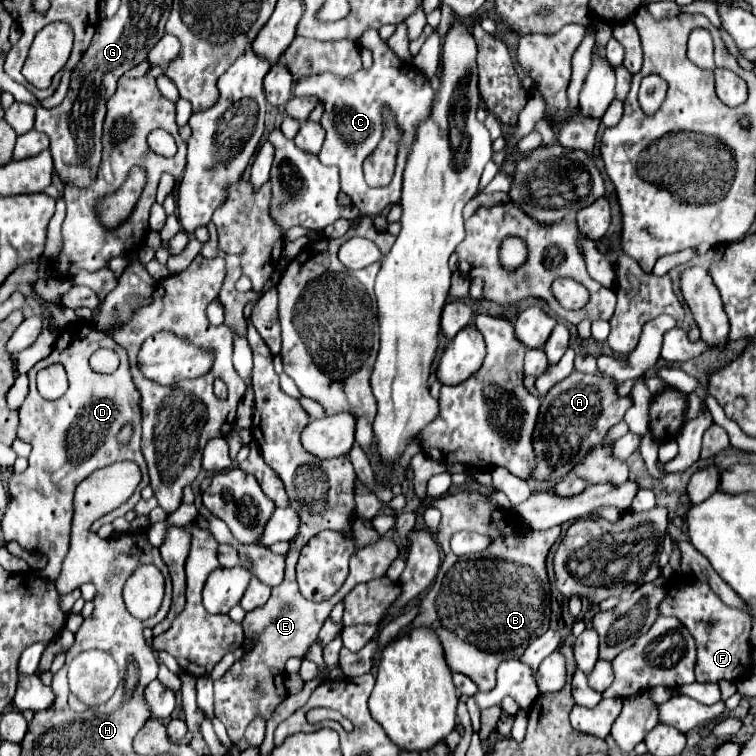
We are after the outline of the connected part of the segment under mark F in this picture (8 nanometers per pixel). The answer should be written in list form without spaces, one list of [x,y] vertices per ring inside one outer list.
[[[687,582],[677,588],[669,584],[667,596],[659,604],[659,616],[675,616],[693,634],[697,642],[697,682],[737,682],[751,668],[751,620],[741,616],[739,608],[725,606],[721,598],[709,588],[707,582]]]

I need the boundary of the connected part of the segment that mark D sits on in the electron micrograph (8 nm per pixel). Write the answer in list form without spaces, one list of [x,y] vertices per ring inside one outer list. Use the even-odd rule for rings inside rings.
[[[73,324],[69,328],[65,328],[57,342],[55,342],[55,348],[53,352],[43,358],[41,362],[37,362],[31,370],[29,370],[29,394],[19,410],[19,416],[21,416],[21,424],[19,424],[19,432],[17,436],[25,442],[29,442],[33,446],[31,450],[31,456],[29,456],[29,466],[23,474],[11,474],[9,478],[9,506],[7,506],[7,512],[3,516],[3,522],[1,522],[1,530],[3,530],[3,538],[5,542],[11,542],[15,540],[21,548],[25,550],[31,550],[31,552],[41,552],[47,556],[47,570],[41,572],[41,576],[49,578],[49,580],[55,580],[61,572],[61,564],[63,564],[63,558],[69,550],[69,538],[71,538],[71,520],[73,520],[73,494],[75,494],[75,488],[89,476],[93,474],[95,470],[99,468],[105,468],[109,464],[115,464],[115,462],[121,462],[121,460],[131,460],[135,462],[139,468],[141,468],[141,482],[135,490],[135,494],[123,504],[119,506],[117,510],[113,510],[103,518],[99,518],[91,530],[97,532],[103,524],[107,522],[113,522],[115,518],[125,516],[127,510],[133,510],[133,506],[139,502],[139,492],[149,484],[149,474],[147,474],[147,464],[145,464],[145,458],[141,454],[141,408],[139,408],[139,392],[137,388],[133,386],[133,380],[131,380],[131,372],[129,372],[129,364],[127,364],[127,352],[125,348],[121,348],[117,342],[113,342],[113,338],[109,334],[103,334],[99,330],[95,330],[91,324]],[[99,348],[111,348],[115,350],[119,356],[121,356],[121,364],[117,368],[117,372],[113,374],[97,374],[89,368],[89,358],[95,350]],[[55,362],[61,362],[65,368],[67,368],[67,376],[69,376],[69,390],[67,394],[61,398],[61,400],[43,400],[41,394],[37,392],[37,386],[35,386],[35,374],[41,370],[41,368],[47,368],[49,364],[55,364]],[[125,422],[131,422],[135,426],[135,438],[133,442],[129,442],[127,446],[121,446],[117,442],[117,430],[125,424]]]

